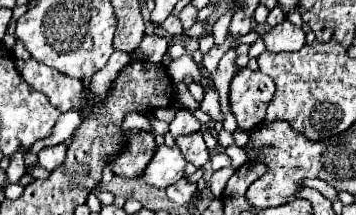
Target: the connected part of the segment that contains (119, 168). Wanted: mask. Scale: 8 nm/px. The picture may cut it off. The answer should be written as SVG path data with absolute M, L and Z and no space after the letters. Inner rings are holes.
M126 131L126 133L130 133L130 145L126 145L126 153L122 153L122 157L116 157L110 163L110 169L114 171L114 175L134 179L140 177L148 167L156 151L156 141L152 133L146 131Z

